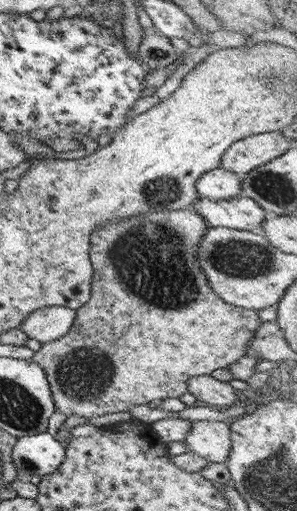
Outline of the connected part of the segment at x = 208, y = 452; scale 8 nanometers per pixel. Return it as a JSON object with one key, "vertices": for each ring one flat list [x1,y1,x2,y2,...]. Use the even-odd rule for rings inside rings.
{"vertices":[[194,420,192,431,184,439,190,452,211,462,221,463,229,456,232,432,227,421]]}

